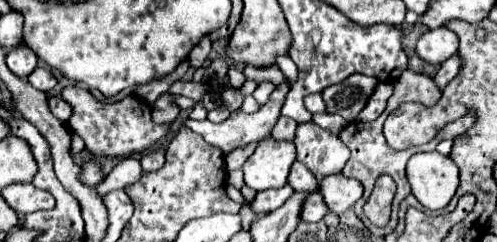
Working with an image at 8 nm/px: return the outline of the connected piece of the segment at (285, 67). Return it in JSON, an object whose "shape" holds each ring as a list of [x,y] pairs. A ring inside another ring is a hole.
{"shape":[[[279,56],[277,58],[277,66],[281,68],[281,72],[287,76],[287,80],[293,84],[293,82],[297,82],[297,66],[293,64],[293,60],[291,58],[285,58],[285,56]]]}

